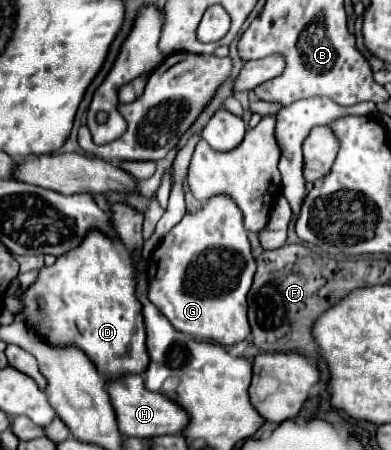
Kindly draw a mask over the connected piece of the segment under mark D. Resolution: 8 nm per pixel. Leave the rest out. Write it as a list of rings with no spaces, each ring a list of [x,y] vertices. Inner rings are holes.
[[[125,203],[111,205],[111,225],[115,237],[107,237],[99,229],[91,229],[77,249],[67,251],[63,257],[57,257],[53,267],[43,267],[39,271],[37,283],[19,293],[17,297],[25,303],[23,317],[43,335],[49,343],[55,345],[77,345],[95,367],[109,379],[123,373],[143,373],[147,369],[147,349],[145,349],[145,323],[143,323],[143,305],[137,299],[137,269],[133,255],[143,243],[143,213]]]

